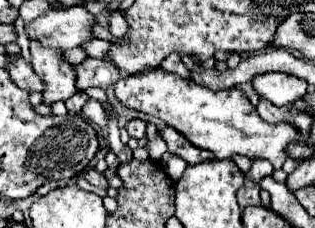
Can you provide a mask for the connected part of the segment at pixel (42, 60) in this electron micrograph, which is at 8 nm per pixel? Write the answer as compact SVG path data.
M29 39L31 43L31 67L43 79L43 103L67 101L71 95L77 93L75 67L65 61L59 49L47 49L37 39Z

